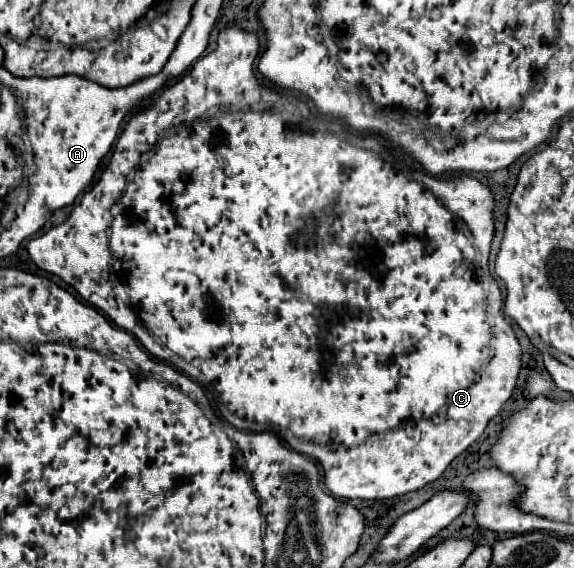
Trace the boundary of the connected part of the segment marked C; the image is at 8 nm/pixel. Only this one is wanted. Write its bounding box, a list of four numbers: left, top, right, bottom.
[27,25,521,499]

